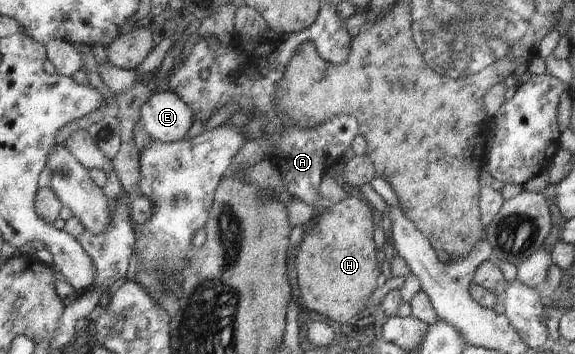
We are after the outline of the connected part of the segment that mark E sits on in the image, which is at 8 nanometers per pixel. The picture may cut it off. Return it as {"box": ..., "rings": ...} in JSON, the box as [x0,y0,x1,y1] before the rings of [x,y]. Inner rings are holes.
{"box":[141,90,193,142],"rings":[[[171,90],[155,92],[141,110],[143,129],[156,142],[180,142],[193,118],[193,109]]]}

